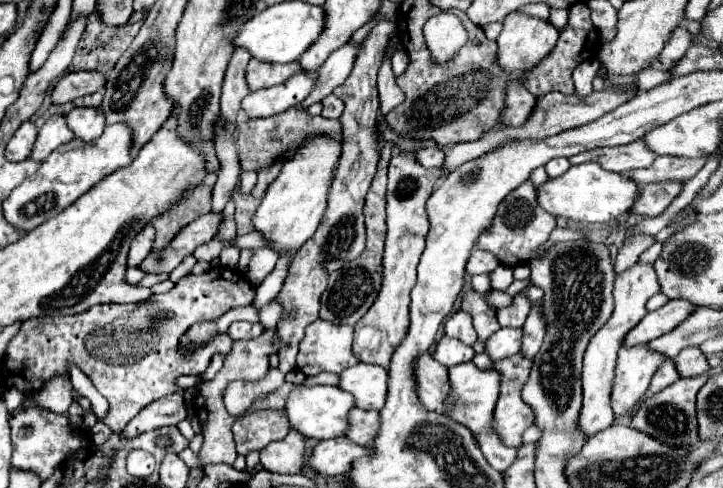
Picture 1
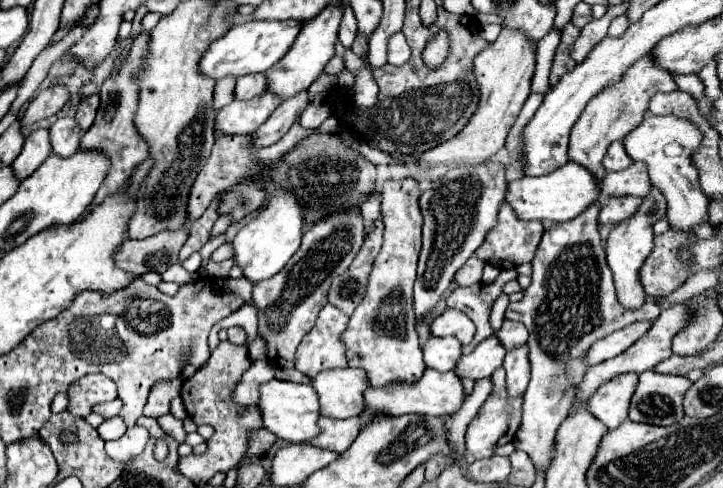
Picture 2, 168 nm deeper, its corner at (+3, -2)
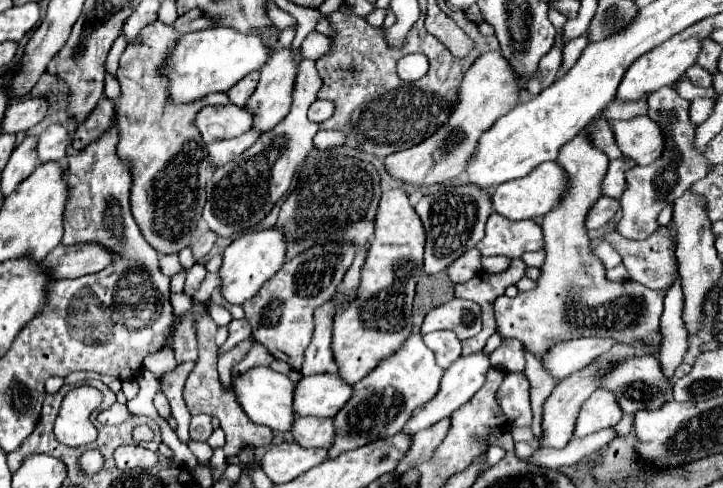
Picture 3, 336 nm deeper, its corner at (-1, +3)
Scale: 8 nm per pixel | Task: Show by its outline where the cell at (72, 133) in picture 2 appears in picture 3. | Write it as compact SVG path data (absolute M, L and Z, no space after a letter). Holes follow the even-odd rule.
M63 125L47 127L37 141L37 157L39 163L59 161L69 151L69 131Z

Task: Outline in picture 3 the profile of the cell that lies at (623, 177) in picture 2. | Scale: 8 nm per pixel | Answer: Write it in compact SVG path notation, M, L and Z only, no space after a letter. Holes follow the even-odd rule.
M619 157L609 161L609 169L605 173L605 179L601 183L601 195L611 197L611 199L619 199L621 191L625 191L625 171L635 165L633 159L629 157Z

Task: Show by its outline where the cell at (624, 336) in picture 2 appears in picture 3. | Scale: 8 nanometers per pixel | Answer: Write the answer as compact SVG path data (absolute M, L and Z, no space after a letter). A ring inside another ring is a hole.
M601 337L569 339L553 345L539 361L551 377L565 379L567 375L583 369L593 359L607 353L613 345L615 339L601 339Z

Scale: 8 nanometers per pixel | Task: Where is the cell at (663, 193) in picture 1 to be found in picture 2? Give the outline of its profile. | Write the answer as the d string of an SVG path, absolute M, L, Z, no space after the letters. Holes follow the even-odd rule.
M613 196L609 200L605 200L601 214L599 214L599 222L601 224L619 224L627 218L631 218L641 206L641 198L637 196Z

